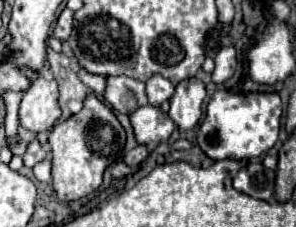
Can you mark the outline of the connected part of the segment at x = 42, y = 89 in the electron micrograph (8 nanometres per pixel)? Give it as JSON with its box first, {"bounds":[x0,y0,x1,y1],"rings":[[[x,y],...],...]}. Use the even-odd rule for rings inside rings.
{"bounds":[20,77,60,131],"rings":[[[38,77],[20,103],[20,123],[30,131],[48,131],[60,119],[58,83],[50,77]]]}

